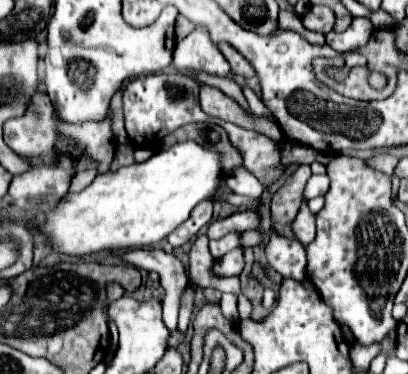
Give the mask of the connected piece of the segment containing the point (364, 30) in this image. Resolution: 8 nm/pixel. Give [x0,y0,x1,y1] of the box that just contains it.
[327,20,373,54]

